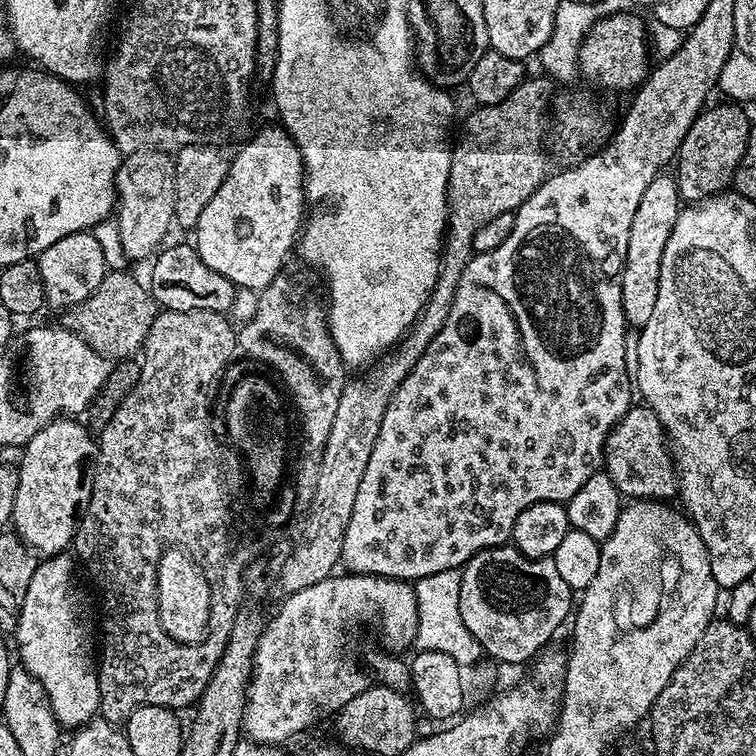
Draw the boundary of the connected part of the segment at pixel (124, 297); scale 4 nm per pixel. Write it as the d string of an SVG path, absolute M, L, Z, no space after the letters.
M105 271L102 282L86 302L71 309L62 320L63 327L77 332L100 356L113 362L135 357L143 349L154 326L158 305L152 293L131 276L131 271Z

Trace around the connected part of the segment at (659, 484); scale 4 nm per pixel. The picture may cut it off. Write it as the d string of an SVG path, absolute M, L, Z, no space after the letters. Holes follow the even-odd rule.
M644 404L629 408L628 413L612 428L604 446L602 462L605 473L623 497L670 500L677 495L678 477L668 466L671 459L666 458L662 450L665 442L667 436L657 415ZM612 440L616 440L616 452L612 452ZM612 464L616 464L616 472L612 472Z

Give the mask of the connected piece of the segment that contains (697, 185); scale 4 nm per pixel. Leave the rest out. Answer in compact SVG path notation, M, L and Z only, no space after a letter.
M736 102L722 103L717 108L705 107L680 144L680 151L674 161L674 179L681 201L704 200L707 196L725 191L732 184L732 176L742 162L742 154L746 154L750 121L743 112L745 109Z

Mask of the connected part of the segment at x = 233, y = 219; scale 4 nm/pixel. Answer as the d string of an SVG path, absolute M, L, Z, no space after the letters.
M275 127L262 129L249 144L241 148L237 156L231 157L226 178L222 186L218 186L218 194L210 198L194 229L194 247L202 262L206 262L210 270L218 270L222 278L230 278L237 289L259 290L281 275L284 260L291 248L293 251L306 216L304 159L283 127Z

